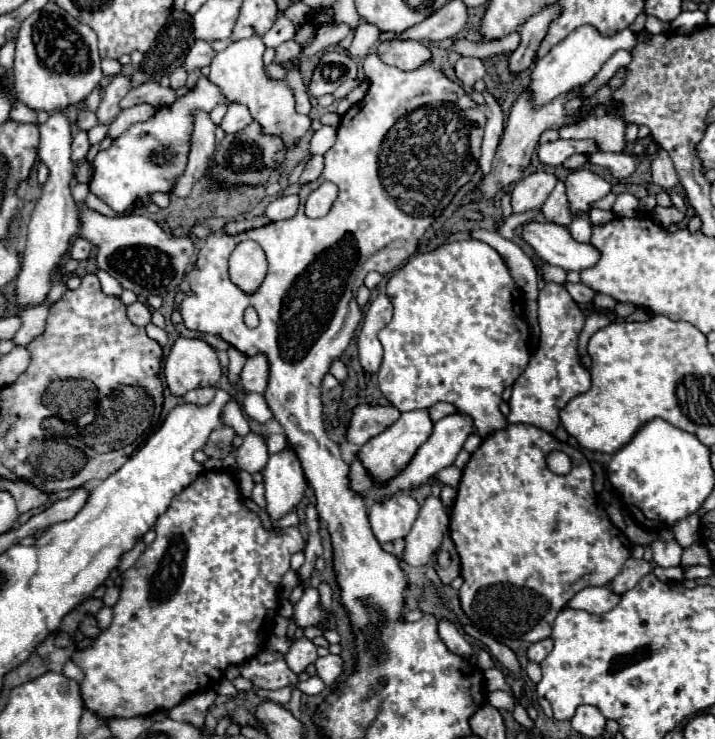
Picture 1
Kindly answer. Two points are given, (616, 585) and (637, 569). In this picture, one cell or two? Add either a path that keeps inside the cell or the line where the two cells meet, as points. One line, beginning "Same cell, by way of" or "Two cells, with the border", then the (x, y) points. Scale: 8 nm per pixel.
Same cell, by way of (626, 576)

